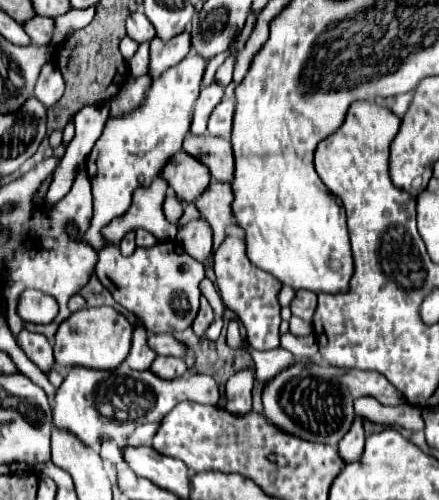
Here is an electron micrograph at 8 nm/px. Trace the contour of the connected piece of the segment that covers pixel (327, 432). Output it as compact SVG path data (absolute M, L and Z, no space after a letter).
M296 360L292 366L276 374L262 392L264 414L280 430L294 434L302 440L322 442L336 446L338 440L350 430L354 422L354 400L362 396L374 396L384 406L398 406L404 402L402 394L384 378L382 398L382 374L364 370L342 370L334 366L320 366L312 360Z

